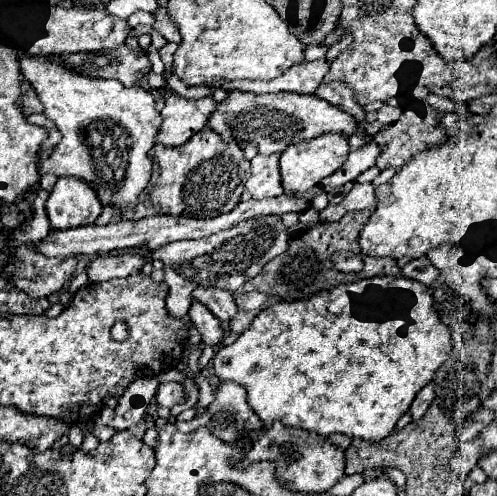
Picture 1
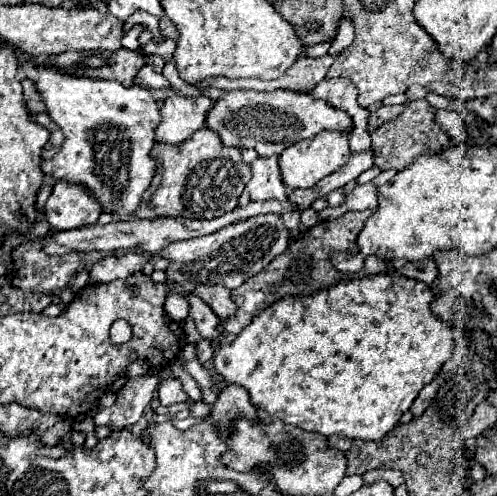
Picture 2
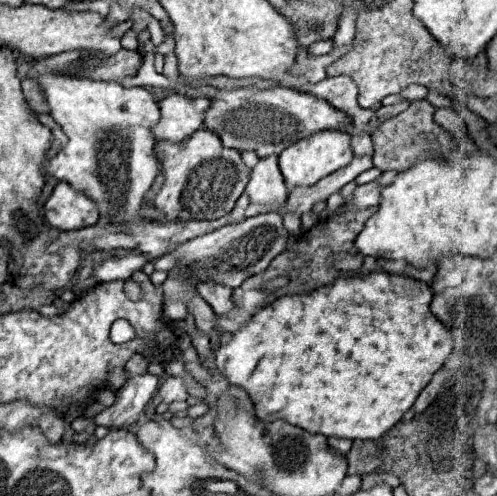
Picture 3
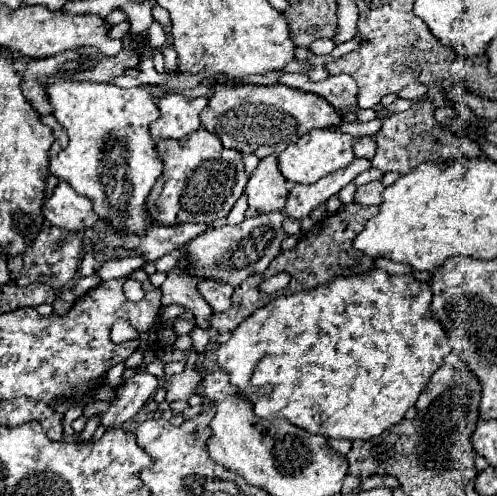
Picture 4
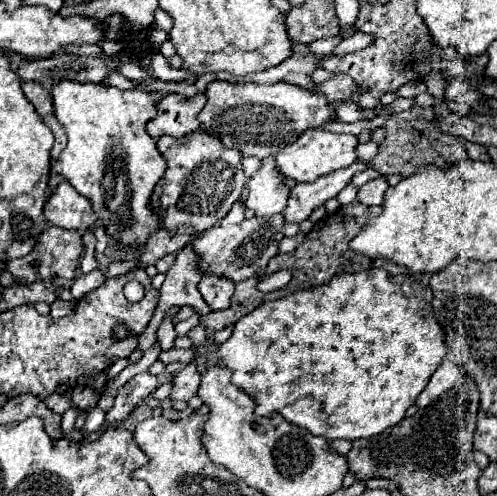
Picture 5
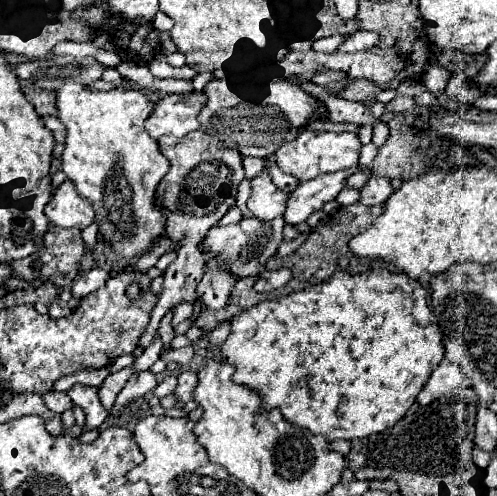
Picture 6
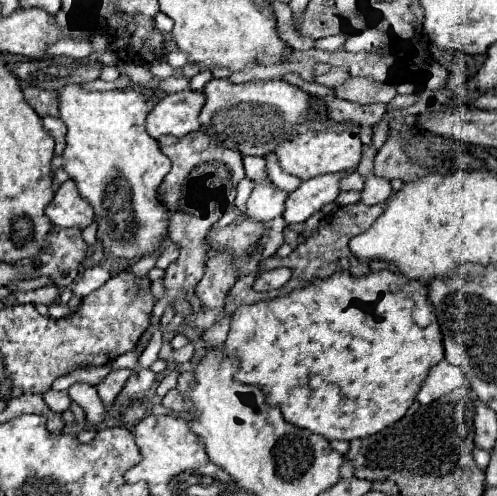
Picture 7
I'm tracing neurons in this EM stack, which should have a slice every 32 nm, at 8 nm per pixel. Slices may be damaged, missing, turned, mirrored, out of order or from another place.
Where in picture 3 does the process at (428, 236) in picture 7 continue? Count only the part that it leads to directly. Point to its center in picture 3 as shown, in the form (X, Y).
(469, 203)

